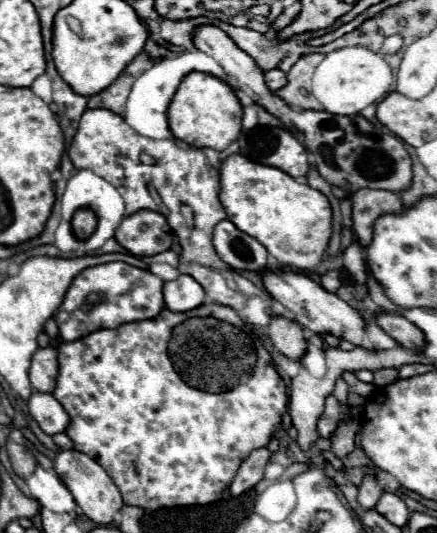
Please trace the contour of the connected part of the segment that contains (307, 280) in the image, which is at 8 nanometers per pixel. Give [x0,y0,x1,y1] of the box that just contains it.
[263,269,379,351]

